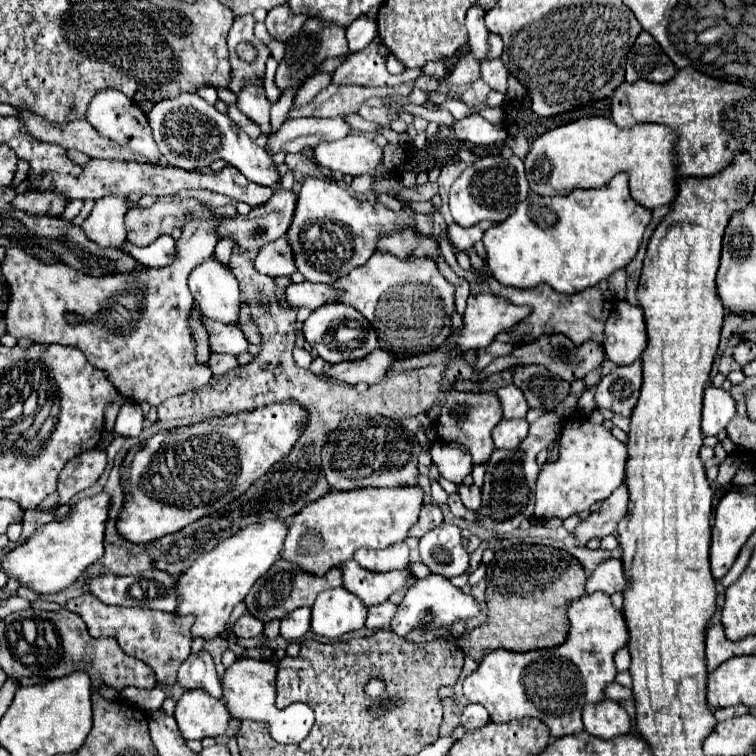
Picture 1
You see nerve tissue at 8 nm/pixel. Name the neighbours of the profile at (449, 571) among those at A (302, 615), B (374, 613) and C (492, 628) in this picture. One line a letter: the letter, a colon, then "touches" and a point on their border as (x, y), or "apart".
A: apart
B: apart
C: apart

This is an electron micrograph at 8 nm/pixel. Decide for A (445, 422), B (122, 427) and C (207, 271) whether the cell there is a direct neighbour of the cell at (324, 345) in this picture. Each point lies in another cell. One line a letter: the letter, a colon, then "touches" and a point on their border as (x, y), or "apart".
A: apart
B: apart
C: apart

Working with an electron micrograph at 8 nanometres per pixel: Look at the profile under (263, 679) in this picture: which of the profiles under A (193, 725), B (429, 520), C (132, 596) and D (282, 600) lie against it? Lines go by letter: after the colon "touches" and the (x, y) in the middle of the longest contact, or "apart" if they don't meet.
A: touches (227, 707)
B: apart
C: apart
D: apart

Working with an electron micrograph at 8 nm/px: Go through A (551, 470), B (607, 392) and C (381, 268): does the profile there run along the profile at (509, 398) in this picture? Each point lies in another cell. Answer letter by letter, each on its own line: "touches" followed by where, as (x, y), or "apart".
A: apart
B: apart
C: apart

